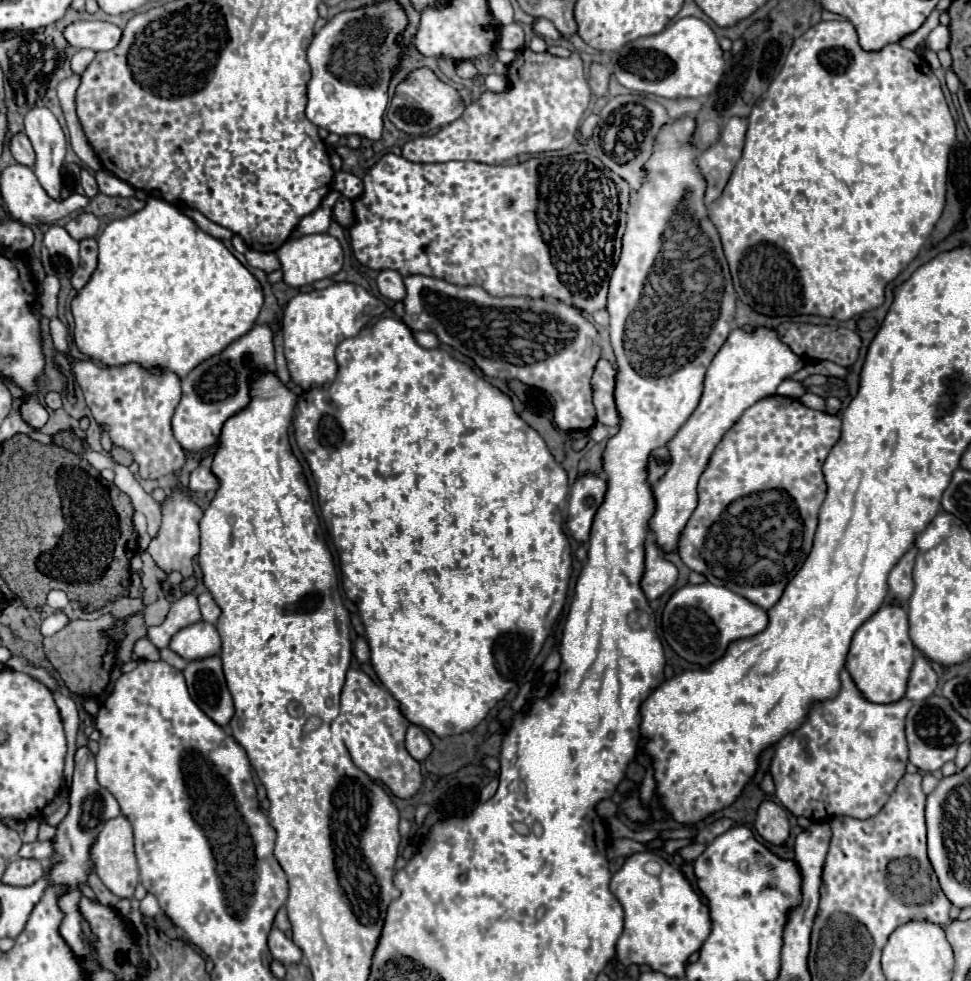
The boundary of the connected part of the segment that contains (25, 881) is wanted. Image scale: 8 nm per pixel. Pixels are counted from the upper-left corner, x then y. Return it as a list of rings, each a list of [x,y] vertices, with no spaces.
[[[14,860],[8,864],[2,882],[10,886],[30,886],[44,874],[44,866],[38,860]]]

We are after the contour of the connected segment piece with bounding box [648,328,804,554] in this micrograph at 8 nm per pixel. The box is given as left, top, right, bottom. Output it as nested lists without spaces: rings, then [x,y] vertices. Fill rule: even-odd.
[[[740,328],[732,330],[724,346],[718,350],[712,364],[708,366],[698,408],[666,444],[672,458],[668,472],[658,480],[658,484],[652,486],[656,508],[648,522],[648,528],[656,536],[656,546],[660,548],[660,552],[670,554],[678,550],[682,530],[686,528],[688,518],[698,506],[698,480],[706,470],[708,460],[722,436],[732,428],[732,424],[742,416],[746,408],[766,396],[774,396],[778,384],[790,378],[794,372],[802,370],[802,366],[804,362],[778,340],[778,334],[774,330],[756,328],[752,334]]]

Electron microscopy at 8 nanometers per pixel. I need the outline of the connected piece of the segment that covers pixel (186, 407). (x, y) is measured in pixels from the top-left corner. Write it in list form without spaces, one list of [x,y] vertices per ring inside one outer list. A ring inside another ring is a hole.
[[[256,324],[248,334],[234,340],[226,350],[200,362],[182,380],[182,400],[174,412],[172,430],[186,452],[206,450],[220,442],[226,420],[242,412],[252,400],[250,374],[276,374],[274,332],[268,324]]]

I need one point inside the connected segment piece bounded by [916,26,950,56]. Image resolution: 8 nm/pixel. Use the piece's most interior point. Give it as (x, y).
(939, 39)

